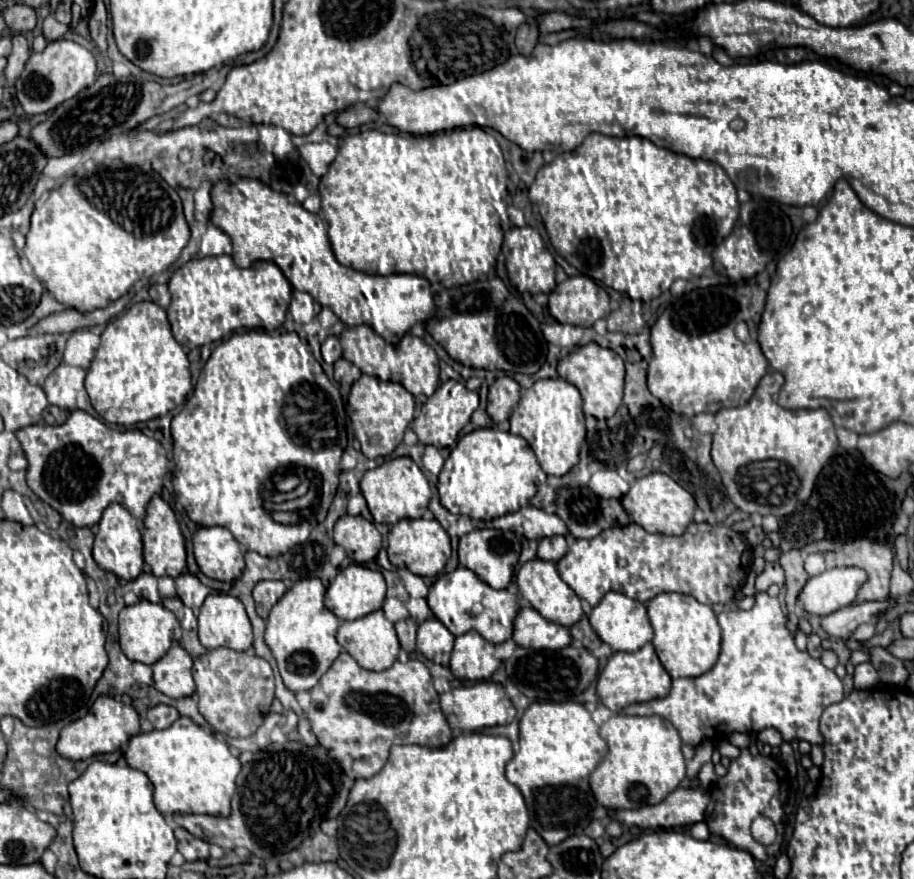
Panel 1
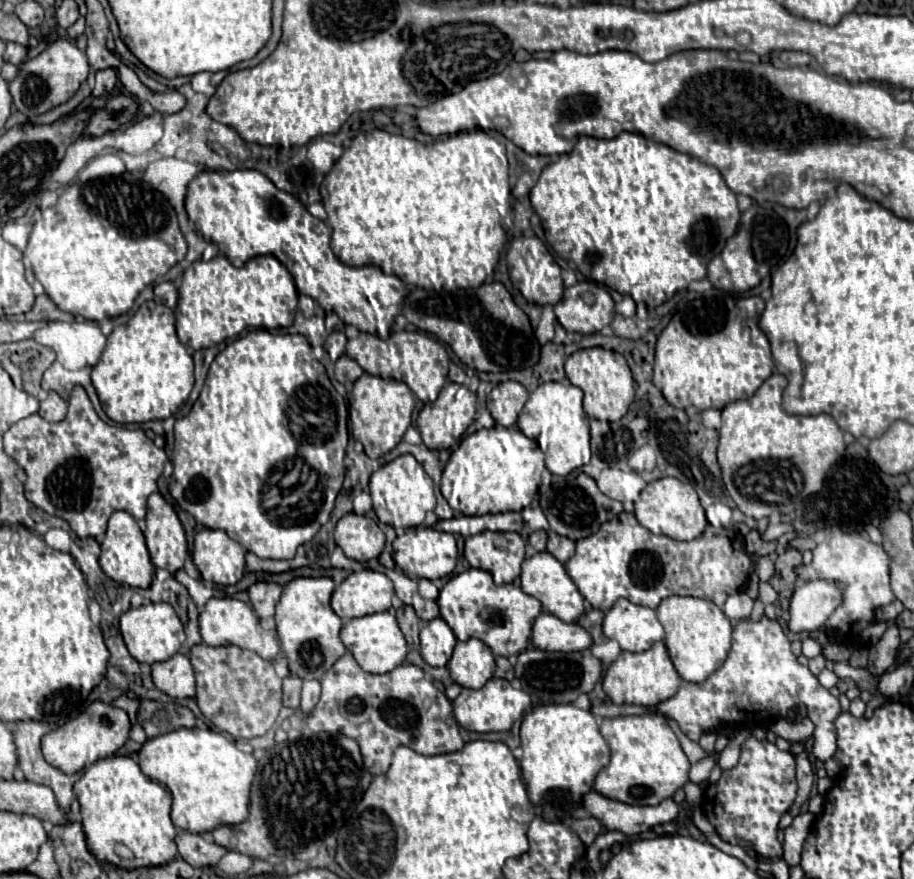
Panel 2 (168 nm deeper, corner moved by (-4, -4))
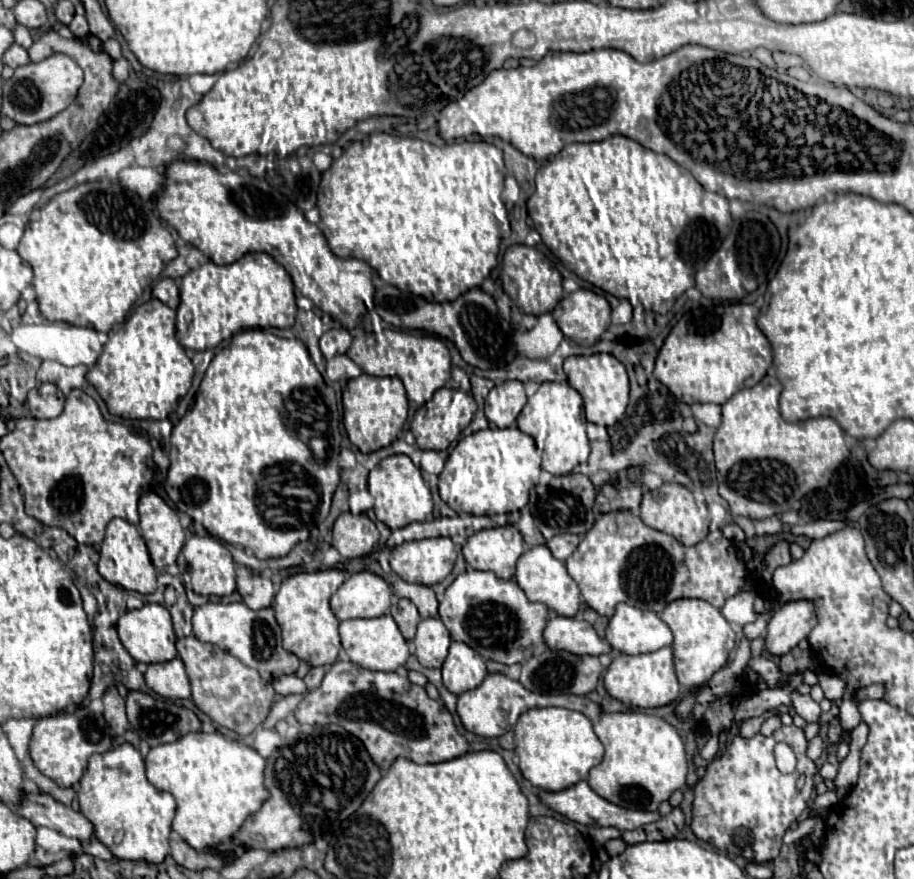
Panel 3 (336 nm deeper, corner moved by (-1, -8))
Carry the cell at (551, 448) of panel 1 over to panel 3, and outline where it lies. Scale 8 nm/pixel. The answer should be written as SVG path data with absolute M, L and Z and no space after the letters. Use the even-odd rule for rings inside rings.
M559 382L541 384L539 390L527 400L525 408L517 418L519 430L529 434L541 448L543 470L547 470L553 476L571 474L579 464L583 464L588 459L589 439L586 425L581 394L569 384L559 384Z

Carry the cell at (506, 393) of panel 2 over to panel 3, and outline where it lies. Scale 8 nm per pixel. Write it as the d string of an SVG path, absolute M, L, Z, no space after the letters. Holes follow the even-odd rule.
M517 380L497 382L489 396L485 398L485 416L497 428L511 428L515 426L515 418L525 406L527 396L525 388Z

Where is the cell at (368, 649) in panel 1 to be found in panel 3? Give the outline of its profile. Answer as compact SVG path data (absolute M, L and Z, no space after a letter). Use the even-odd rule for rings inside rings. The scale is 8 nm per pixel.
M389 614L379 616L379 618L367 618L367 620L363 620L363 618L343 620L339 624L339 636L341 636L341 644L343 644L343 650L349 656L349 660L367 670L395 672L399 666L405 664L405 660L409 656L407 642L401 636L395 620Z

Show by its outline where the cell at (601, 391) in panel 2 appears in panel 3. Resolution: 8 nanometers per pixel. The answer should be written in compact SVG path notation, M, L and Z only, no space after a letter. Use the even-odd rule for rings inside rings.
M591 354L591 356L569 356L563 364L569 384L583 396L587 422L613 426L627 408L629 402L629 378L625 366L611 354Z

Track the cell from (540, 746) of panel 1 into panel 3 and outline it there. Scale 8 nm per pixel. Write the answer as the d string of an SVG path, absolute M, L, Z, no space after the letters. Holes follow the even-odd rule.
M535 708L521 714L514 727L514 742L523 778L547 792L561 792L587 780L589 770L603 760L603 744L597 740L591 720L567 708Z

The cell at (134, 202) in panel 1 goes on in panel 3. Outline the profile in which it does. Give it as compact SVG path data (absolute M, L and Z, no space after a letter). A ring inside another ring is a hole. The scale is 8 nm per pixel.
M101 180L101 182L85 182L85 184L79 184L75 186L73 190L67 190L67 192L61 192L57 196L53 196L49 200L49 204L45 204L41 210L39 210L39 218L31 220L25 228L25 234L21 238L21 244L17 248L19 256L31 264L33 268L33 288L37 292L37 302L39 302L39 310L41 314L51 320L51 322L69 322L69 324L77 324L77 326L87 326L87 328L97 328L99 332L109 332L113 330L117 324L121 324L133 302L137 300L137 296L141 296L143 288L150 286L151 283L155 282L161 274L161 270L165 268L167 262L171 262L173 258L177 258L177 248L175 248L175 240L169 232L167 226L163 226L163 220L157 212L157 208L153 208L153 202L143 202L137 192L133 190L127 190L123 188L119 182L111 182L111 180Z

